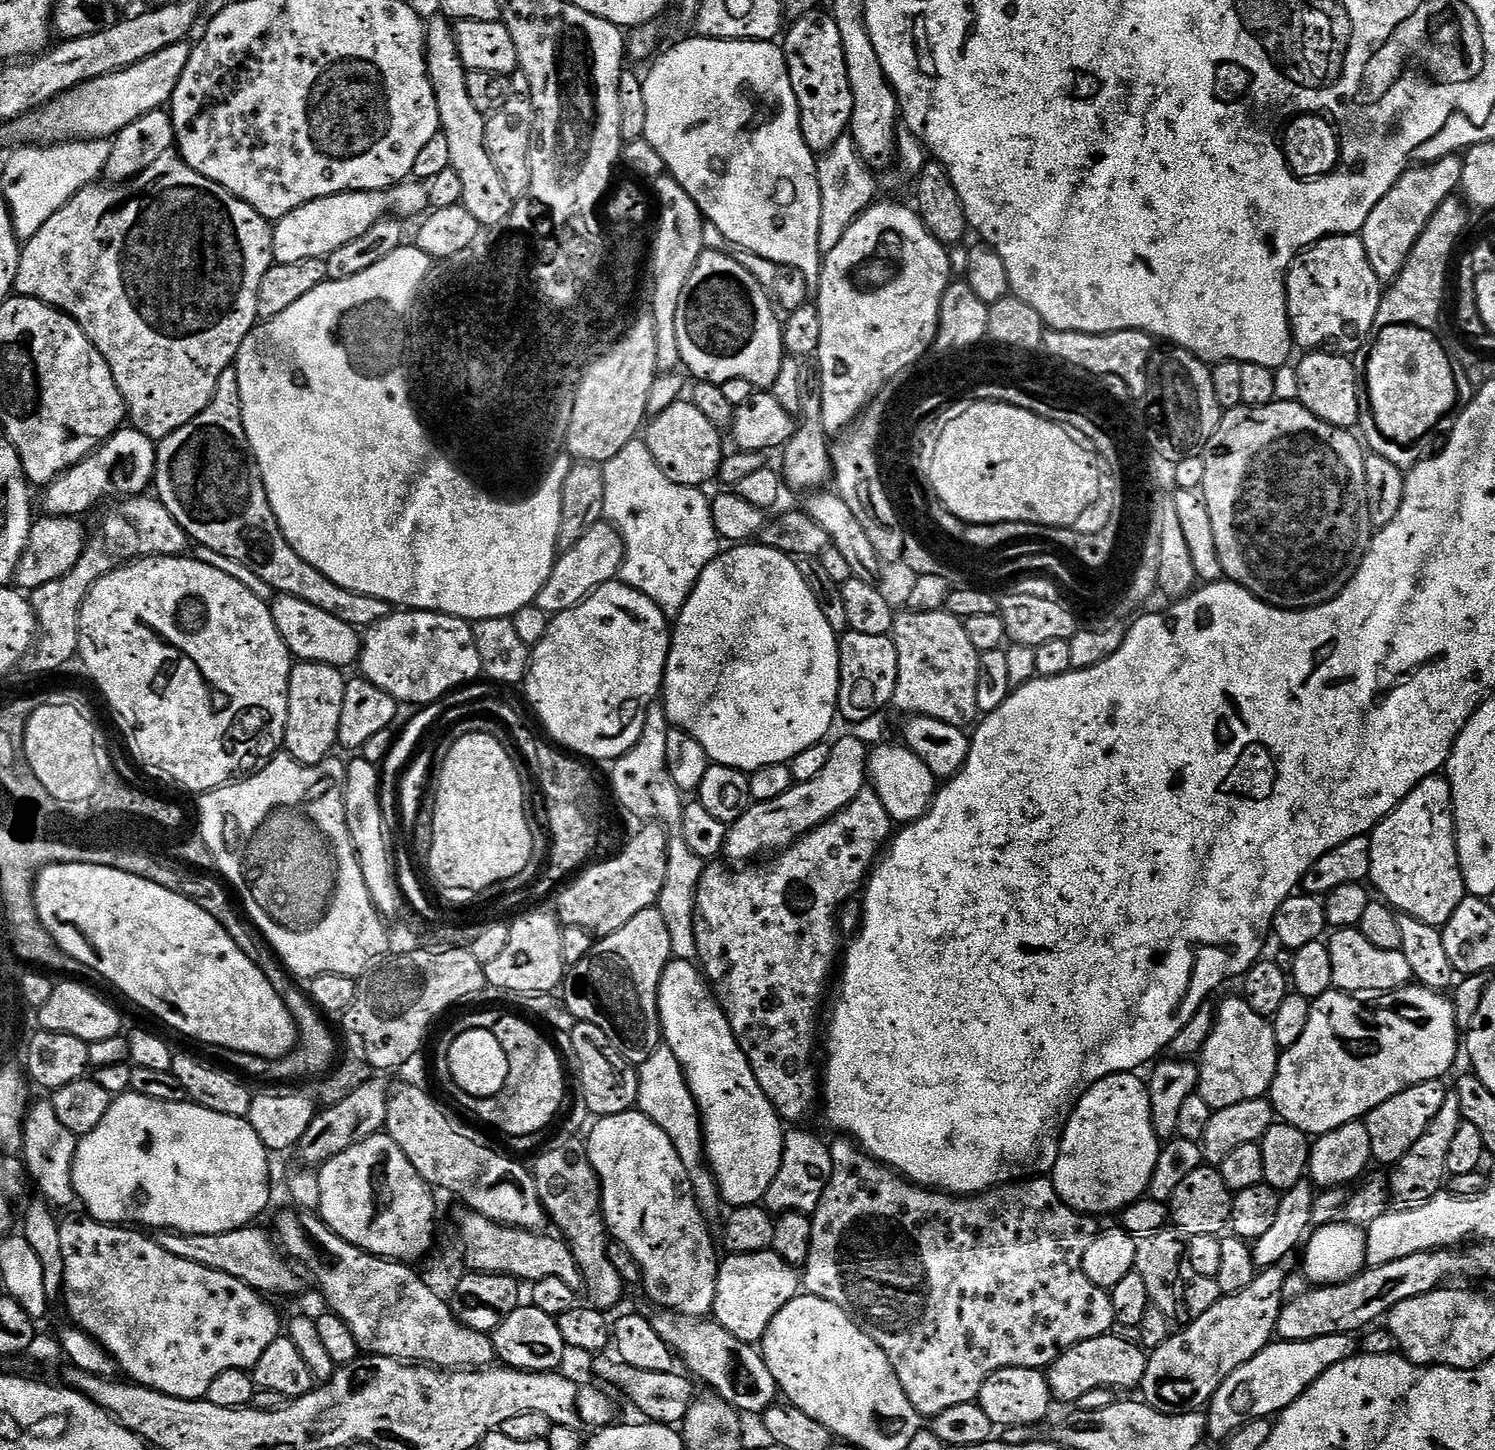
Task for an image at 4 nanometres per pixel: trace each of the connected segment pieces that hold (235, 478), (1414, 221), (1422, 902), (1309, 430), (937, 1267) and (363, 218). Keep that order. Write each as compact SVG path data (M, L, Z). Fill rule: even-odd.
M217 398L210 401L202 414L198 414L186 426L174 430L174 434L159 441L156 450L154 492L160 503L166 506L166 510L170 510L178 526L182 526L182 530L188 535L189 541L196 543L197 540L202 547L209 548L209 553L242 562L245 570L249 573L252 571L262 583L269 584L275 589L275 593L302 598L326 610L326 614L342 618L342 622L347 624L360 626L367 616L379 617L382 612L381 601L359 596L357 592L351 592L330 582L326 574L314 570L314 566L310 566L310 562L301 558L290 546L290 542L286 542L278 526L278 518L274 518L274 510L268 501L266 486L262 482L258 466L248 449L246 430L240 417L240 401L231 399Z
M1459 155L1444 156L1427 166L1420 166L1424 168L1416 167L1409 167L1407 172L1400 175L1382 202L1370 210L1370 216L1358 233L1366 246L1366 258L1370 258L1370 266L1374 266L1374 274L1382 282L1391 282L1399 276L1408 263L1408 257L1412 255L1412 247L1424 233L1424 227L1438 206L1455 193L1452 191L1460 188L1462 160Z
M1437 774L1428 776L1406 794L1406 798L1388 816L1385 816L1370 833L1366 868L1372 884L1381 892L1383 899L1397 913L1412 916L1413 921L1443 926L1450 914L1464 900L1466 889L1460 859L1456 849L1456 818L1452 815L1452 791L1447 779Z
M1277 398L1272 403L1257 408L1241 406L1227 409L1221 415L1220 425L1214 430L1212 437L1203 444L1202 455L1204 458L1202 495L1206 514L1210 518L1210 530L1214 538L1221 573L1232 583L1241 584L1247 592L1254 593L1264 603L1277 608L1303 610L1316 608L1328 600L1333 600L1352 579L1352 573L1360 565L1363 556L1368 553L1368 543L1372 541L1374 535L1372 523L1368 520L1368 503L1364 489L1366 486L1364 470L1366 448L1358 439L1357 433L1347 428L1330 426L1325 420L1310 414L1310 410L1303 408L1295 399Z
M836 1138L840 1140L831 1141L830 1153L832 1160L832 1175L827 1184L824 1186L824 1192L820 1195L820 1200L816 1204L816 1211L811 1213L810 1227L812 1233L810 1234L810 1246L808 1250L808 1261L802 1266L804 1272L804 1284L809 1293L813 1296L821 1296L823 1300L834 1302L834 1306L838 1306L842 1310L846 1310L846 1304L838 1300L844 1300L844 1286L842 1286L842 1278L858 1278L862 1272L854 1272L852 1270L852 1262L848 1258L862 1258L862 1262L858 1262L858 1266L862 1264L864 1274L868 1274L866 1270L870 1268L870 1278L872 1278L872 1329L868 1331L870 1338L874 1338L874 1342L878 1342L878 1346L882 1346L882 1350L886 1354L886 1358L890 1358L890 1366L894 1366L894 1374L898 1374L898 1382L902 1382L902 1390L910 1398L910 1402L915 1404L920 1410L924 1410L927 1404L932 1404L932 1412L940 1413L948 1407L958 1406L959 1403L973 1402L980 1395L980 1387L984 1384L984 1379L990 1373L995 1372L997 1368L1038 1368L1041 1370L1047 1369L1050 1364L1050 1358L1055 1357L1057 1353L1065 1348L1073 1348L1076 1344L1081 1344L1083 1340L1096 1338L1098 1336L1107 1336L1113 1331L1116 1324L1116 1315L1114 1314L1114 1306L1112 1305L1111 1295L1105 1289L1099 1288L1094 1282L1090 1282L1090 1278L1086 1278L1086 1274L1082 1270L1082 1262L1080 1261L1080 1254L1082 1251L1082 1239L1080 1240L1080 1220L1081 1217L1073 1212L1071 1208L1065 1204L1064 1200L1056 1192L1056 1187L1052 1185L1051 1179L1044 1178L1044 1180L1024 1180L1021 1184L1004 1184L1001 1188L992 1188L989 1192L981 1191L979 1194L949 1194L944 1190L933 1190L923 1186L917 1186L904 1179L903 1176L897 1174L893 1169L889 1168L887 1164L881 1164L879 1160L872 1159L863 1148L857 1146L851 1139Z
M401 182L383 192L343 192L337 196L327 196L303 204L298 210L275 221L272 230L272 259L278 264L323 261L332 252L362 238L371 227L389 214L396 218L419 217L428 207L428 189L420 182Z

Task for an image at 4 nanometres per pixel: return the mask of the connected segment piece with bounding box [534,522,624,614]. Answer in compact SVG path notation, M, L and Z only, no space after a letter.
M593 523L584 535L573 543L576 544L573 548L568 548L565 552L563 549L557 555L556 565L552 567L550 578L534 601L535 607L549 614L565 612L575 608L603 584L617 579L620 568L624 564L624 540L611 523L603 523Z

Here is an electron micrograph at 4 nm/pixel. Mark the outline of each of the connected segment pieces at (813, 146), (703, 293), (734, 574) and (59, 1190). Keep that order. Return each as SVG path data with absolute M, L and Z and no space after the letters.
M813 10L799 17L793 23L796 25L787 29L788 37L786 32L782 40L790 86L794 86L800 107L802 138L806 138L806 146L810 146L810 150L817 154L829 152L849 131L854 110L838 22L827 11L820 11Z
M705 250L697 260L682 290L677 310L677 340L680 364L696 375L697 381L721 385L731 379L745 379L753 389L768 390L778 378L778 370L786 359L782 320L772 309L774 300L747 269L744 262L724 252Z
M740 542L727 552L727 550L721 551L717 555L716 559L708 563L708 565L702 570L702 574L696 579L696 584L692 588L691 594L688 596L688 601L682 606L680 615L675 617L674 627L670 632L670 643L668 646L668 657L666 658L666 666L664 667L664 683L662 685L662 707L665 716L675 727L682 729L686 734L693 736L698 742L698 746L702 746L702 750L706 750L709 761L713 764L722 764L724 766L730 766L731 768L738 768L742 772L754 773L760 768L765 768L771 764L788 764L792 762L792 759L796 755L804 752L807 748L812 748L828 731L832 728L832 719L837 719L838 716L838 701L840 698L840 641L838 634L830 626L830 622L826 622L826 614L822 614L822 606L818 606L818 598L814 598L812 593L811 583L800 568L795 559L789 556L786 552L781 552L779 548L775 546L769 546L767 543L760 544L761 542Z
M51 1102L36 1105L33 1103L27 1109L23 1122L24 1164L28 1167L37 1190L45 1196L43 1199L60 1208L77 1199L72 1188L72 1162L76 1153L76 1141L77 1137L73 1132L62 1122L58 1122L58 1114L54 1114Z

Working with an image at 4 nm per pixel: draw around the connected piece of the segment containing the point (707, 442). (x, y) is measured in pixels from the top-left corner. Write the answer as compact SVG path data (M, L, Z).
M681 398L666 406L666 410L655 413L651 420L647 425L649 428L646 443L653 462L662 470L662 474L666 474L666 478L670 478L670 482L700 488L707 480L717 479L722 459L722 432L710 424L709 419L696 405Z

